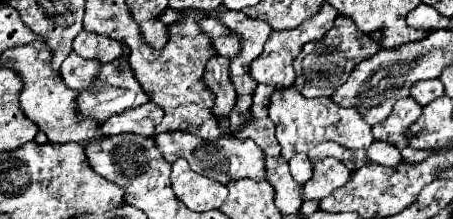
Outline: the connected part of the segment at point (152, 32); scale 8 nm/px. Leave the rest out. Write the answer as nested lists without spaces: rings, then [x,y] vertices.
[[[150,19],[140,23],[140,33],[142,33],[142,39],[156,49],[162,49],[164,43],[168,41],[168,27],[160,19]]]

